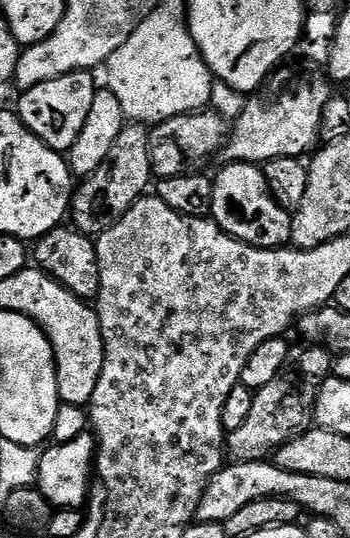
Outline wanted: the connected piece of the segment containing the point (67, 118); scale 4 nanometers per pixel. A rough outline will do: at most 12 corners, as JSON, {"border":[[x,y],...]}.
{"border":[[91,71],[26,90],[17,112],[33,135],[66,154],[97,88]]}

